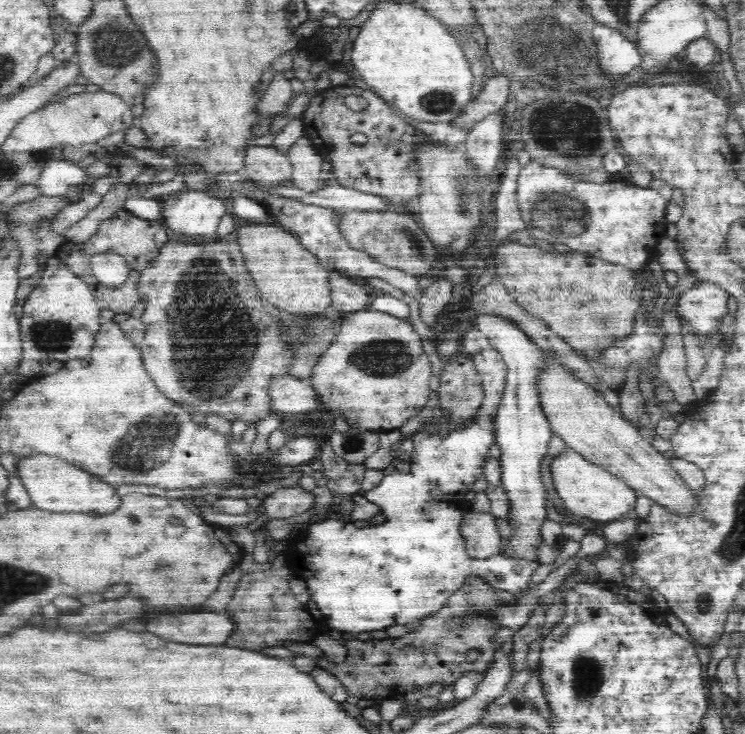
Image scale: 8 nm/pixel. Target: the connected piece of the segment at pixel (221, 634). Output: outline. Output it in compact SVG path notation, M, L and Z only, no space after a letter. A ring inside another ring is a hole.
M194 612L194 614L164 614L146 626L152 634L186 644L222 644L233 625L226 616L216 612Z

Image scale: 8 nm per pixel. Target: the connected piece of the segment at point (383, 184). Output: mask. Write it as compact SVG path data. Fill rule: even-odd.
M347 85L331 86L325 91L319 91L310 100L308 108L302 115L302 122L304 136L312 141L312 144L326 161L331 162L334 177L340 181L342 186L376 195L392 206L406 206L418 196L418 175L414 171L413 161L409 153L411 152L410 148L412 148L412 144L418 142L418 140L422 140L424 133L408 125L405 120L401 119L385 103L384 98L381 98L378 94ZM348 96L360 96L360 98L364 98L368 102L368 106L360 111L351 110L344 103L344 100ZM355 132L364 133L368 138L367 142L363 145L354 144L350 136Z

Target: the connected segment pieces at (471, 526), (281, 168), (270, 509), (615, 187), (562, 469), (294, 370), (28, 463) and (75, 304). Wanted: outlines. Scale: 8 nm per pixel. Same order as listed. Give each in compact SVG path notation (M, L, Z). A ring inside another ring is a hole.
M465 509L457 530L470 559L489 559L496 555L501 537L492 515Z
M248 145L242 171L258 182L291 180L291 161L278 147Z
M296 486L278 489L266 495L262 501L264 516L286 518L311 509L313 497L304 489Z
M531 162L522 168L518 177L518 200L523 219L528 225L528 234L558 244L568 246L572 251L586 252L593 257L602 257L614 264L623 264L634 270L643 270L651 258L657 254L656 245L666 235L666 199L652 189L644 188L624 180L613 178L603 184L570 179L557 168Z
M570 448L551 462L551 473L555 490L564 501L566 511L570 513L586 516L598 522L612 522L620 520L630 510L636 510L638 494L633 487Z
M281 310L282 316L278 320L278 339L285 341L290 360L288 360L288 372L301 380L307 380L310 376L310 368L317 358L328 348L328 344L334 340L338 330L340 315L337 313L313 312L307 314L293 314Z
M30 452L15 458L16 476L28 491L35 508L49 512L94 512L105 514L114 511L120 503L113 485L106 484L77 464L45 452Z
M56 255L48 257L43 268L40 284L34 286L34 290L26 296L23 305L22 317L18 320L20 327L21 343L23 346L23 359L17 373L26 378L38 377L41 368L51 361L65 362L76 358L82 358L90 352L94 344L94 336L101 326L100 309L97 306L95 296L89 284Z

